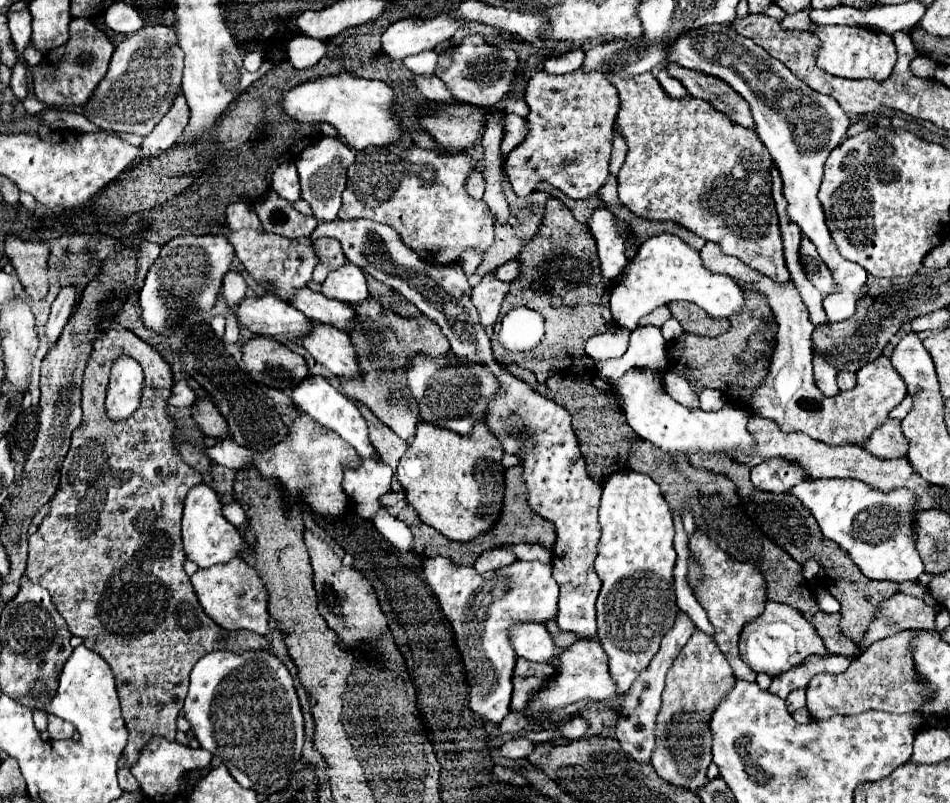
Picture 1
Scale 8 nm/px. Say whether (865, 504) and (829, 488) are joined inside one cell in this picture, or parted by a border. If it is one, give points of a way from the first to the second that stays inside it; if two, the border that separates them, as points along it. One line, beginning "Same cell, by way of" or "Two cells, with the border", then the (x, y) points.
Same cell, by way of (854, 493)

